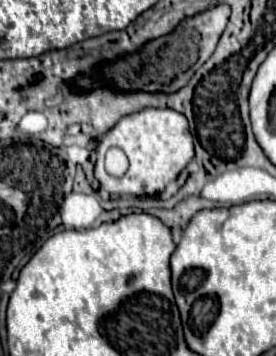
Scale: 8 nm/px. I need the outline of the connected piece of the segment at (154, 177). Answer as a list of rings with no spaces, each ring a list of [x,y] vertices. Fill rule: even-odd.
[[[144,108],[140,112],[122,116],[122,120],[112,130],[108,130],[106,136],[100,140],[96,154],[98,154],[96,170],[94,170],[96,178],[100,180],[100,186],[108,190],[112,196],[116,194],[154,196],[162,192],[168,186],[168,182],[172,182],[194,158],[194,142],[184,114],[172,108]],[[110,146],[122,148],[130,160],[130,168],[122,178],[110,176],[104,168],[104,154]]]

